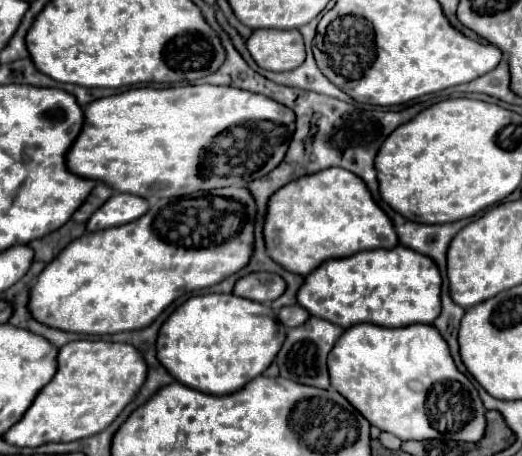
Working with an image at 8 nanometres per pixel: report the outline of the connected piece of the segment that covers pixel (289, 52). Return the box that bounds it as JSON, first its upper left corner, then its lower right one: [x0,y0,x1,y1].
[247,29,305,71]

